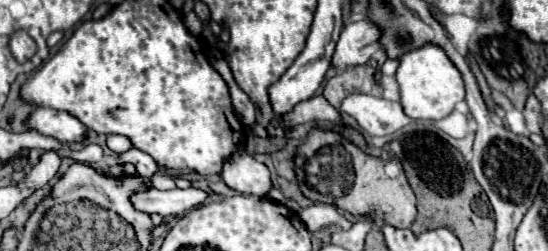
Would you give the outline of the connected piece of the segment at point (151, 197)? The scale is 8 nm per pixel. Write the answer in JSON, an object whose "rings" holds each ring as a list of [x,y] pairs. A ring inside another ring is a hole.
{"rings":[[[148,187],[148,191],[136,193],[132,197],[132,203],[136,209],[146,213],[160,213],[162,217],[176,217],[184,215],[190,209],[204,203],[208,193],[198,187],[188,189],[172,189],[172,191],[158,191],[154,187]]]}

